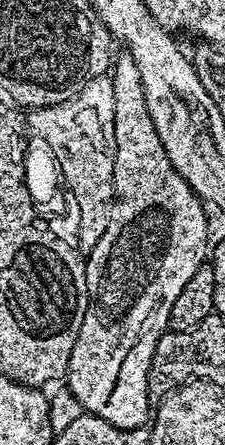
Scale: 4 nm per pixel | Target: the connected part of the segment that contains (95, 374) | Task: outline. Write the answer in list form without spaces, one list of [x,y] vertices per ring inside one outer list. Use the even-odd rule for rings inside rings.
[[[129,55],[116,56],[113,61],[113,72],[110,74],[113,83],[113,107],[115,108],[115,170],[113,171],[113,183],[115,184],[115,196],[111,203],[109,219],[101,239],[93,247],[91,253],[86,254],[85,264],[87,267],[87,310],[85,319],[81,319],[81,331],[77,331],[77,343],[73,343],[73,351],[69,355],[69,367],[65,374],[66,388],[71,390],[73,396],[79,400],[80,406],[86,412],[105,419],[113,427],[118,429],[141,429],[148,424],[149,414],[153,406],[147,394],[149,383],[149,369],[154,355],[154,348],[168,331],[171,323],[171,312],[177,295],[185,288],[185,283],[193,279],[193,271],[197,271],[205,264],[209,257],[209,241],[207,245],[207,213],[204,202],[191,190],[189,183],[181,179],[181,175],[169,163],[169,155],[165,155],[165,147],[161,143],[161,135],[157,135],[157,127],[153,125],[153,119],[149,115],[149,107],[145,101],[145,91],[141,83],[141,71],[137,71],[137,63]]]

